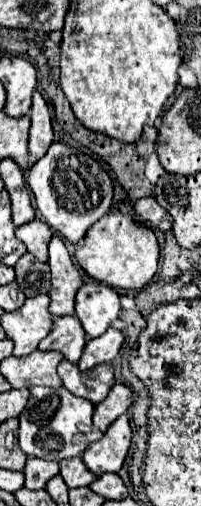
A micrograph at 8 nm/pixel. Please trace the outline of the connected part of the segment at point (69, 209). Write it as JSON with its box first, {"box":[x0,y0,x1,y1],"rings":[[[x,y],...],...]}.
{"box":[28,141,114,243],"rings":[[[54,141],[48,153],[32,165],[28,185],[44,221],[70,243],[78,243],[100,217],[110,213],[114,195],[112,179],[90,155],[84,155],[64,143]]]}

